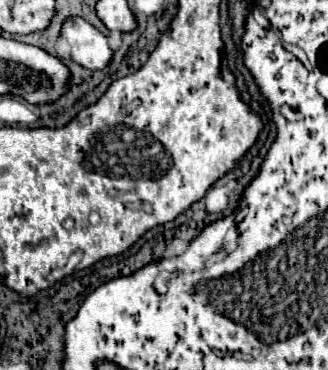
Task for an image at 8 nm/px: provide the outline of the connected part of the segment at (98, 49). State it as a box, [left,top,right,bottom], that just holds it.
[61,16,113,70]

